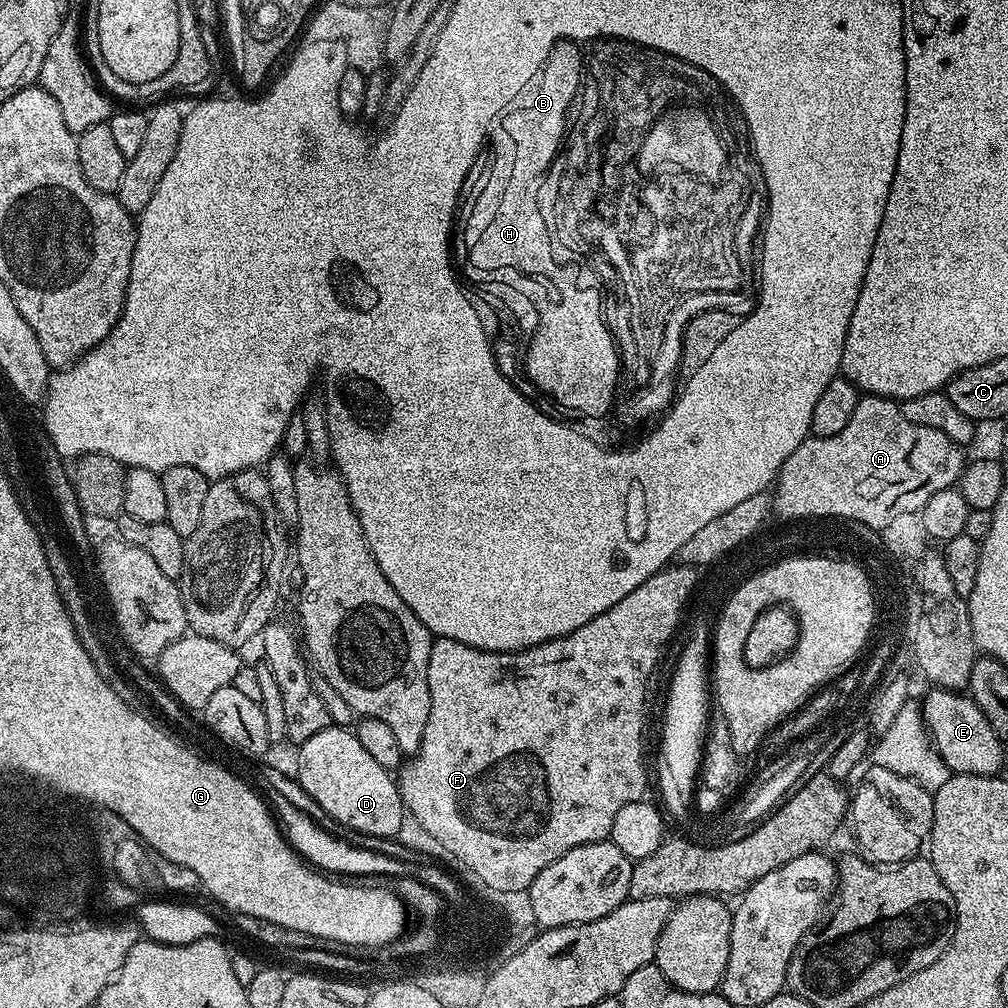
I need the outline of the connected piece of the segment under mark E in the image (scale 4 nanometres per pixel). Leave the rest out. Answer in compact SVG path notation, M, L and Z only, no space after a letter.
M932 686L927 689L929 692L922 699L922 715L924 718L924 727L928 729L932 746L946 762L946 766L954 774L961 776L995 776L1001 771L1000 767L1004 764L1005 741L1001 740L998 734L994 734L994 726L986 722L986 714L978 710L978 706L972 700L971 696L960 690L950 688L941 688Z

